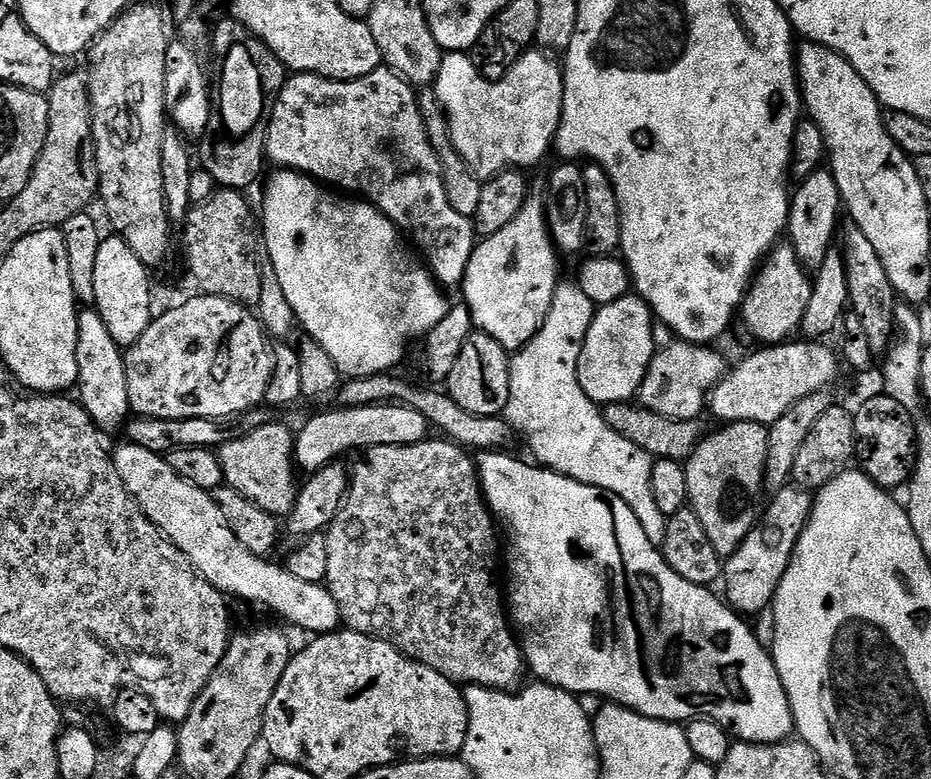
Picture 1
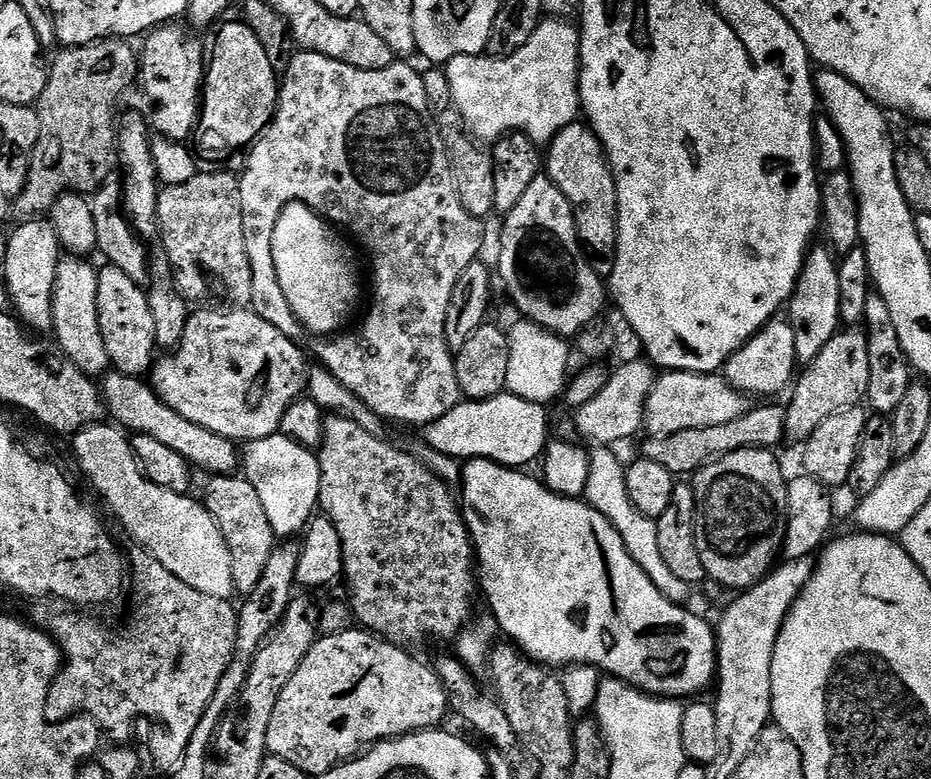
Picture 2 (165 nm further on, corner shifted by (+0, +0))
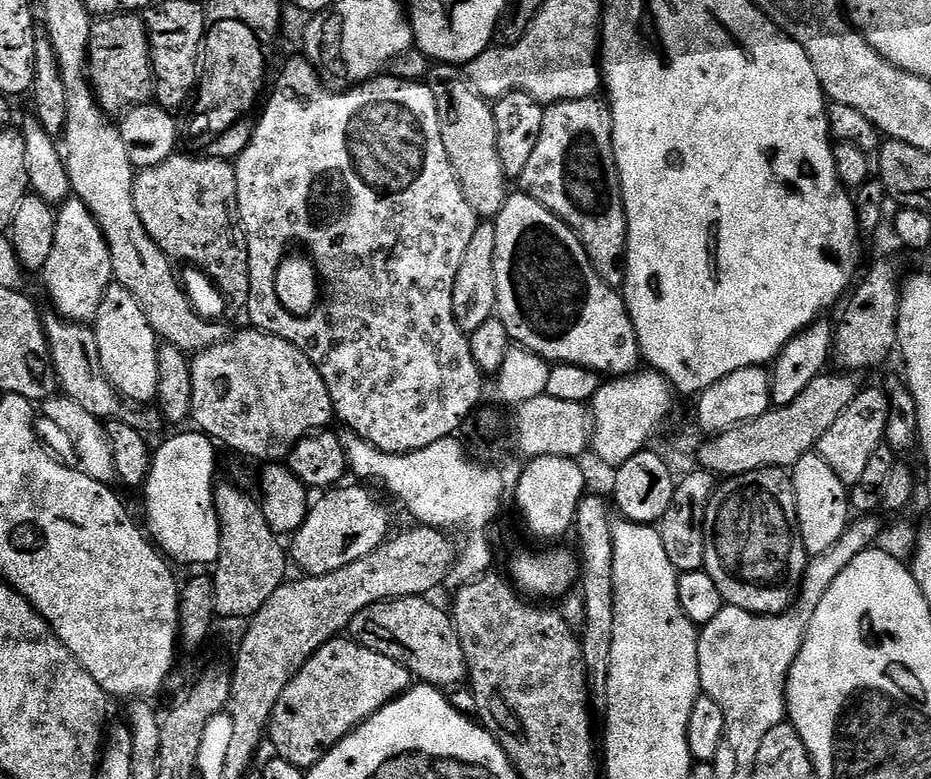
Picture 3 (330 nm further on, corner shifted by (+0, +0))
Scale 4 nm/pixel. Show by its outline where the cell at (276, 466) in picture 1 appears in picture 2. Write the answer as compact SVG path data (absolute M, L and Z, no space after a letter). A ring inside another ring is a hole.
M112 370L103 377L103 380L104 407L107 415L121 429L138 436L155 438L157 442L170 446L170 450L182 454L182 458L186 458L193 469L200 471L201 468L202 471L208 472L207 474L218 476L231 476L237 471L242 460L237 445L222 434L214 434L214 430L206 430L190 422L190 418L182 418L178 410L170 410L170 406L162 402L162 398L147 379Z

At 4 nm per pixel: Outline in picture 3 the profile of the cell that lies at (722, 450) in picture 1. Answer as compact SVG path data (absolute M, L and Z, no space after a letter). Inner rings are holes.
M763 468L754 470L750 474L741 476L729 476L723 482L717 483L716 490L712 497L708 499L708 508L704 511L704 566L703 571L707 572L713 579L714 585L718 588L725 605L750 610L759 616L780 616L787 612L798 599L800 583L804 581L804 570L809 562L808 551L800 541L800 533L796 527L796 503L792 493L792 485L789 477L779 468Z

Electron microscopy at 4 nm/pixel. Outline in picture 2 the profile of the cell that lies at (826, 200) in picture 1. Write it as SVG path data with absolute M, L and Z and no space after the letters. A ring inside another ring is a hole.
M809 247L796 289L793 290L792 298L786 305L786 318L792 323L796 358L801 365L809 364L814 358L818 358L818 354L822 354L822 350L826 347L826 342L830 342L830 338L834 338L834 334L842 327L840 319L842 294L838 291L840 265L831 247L816 247Z

